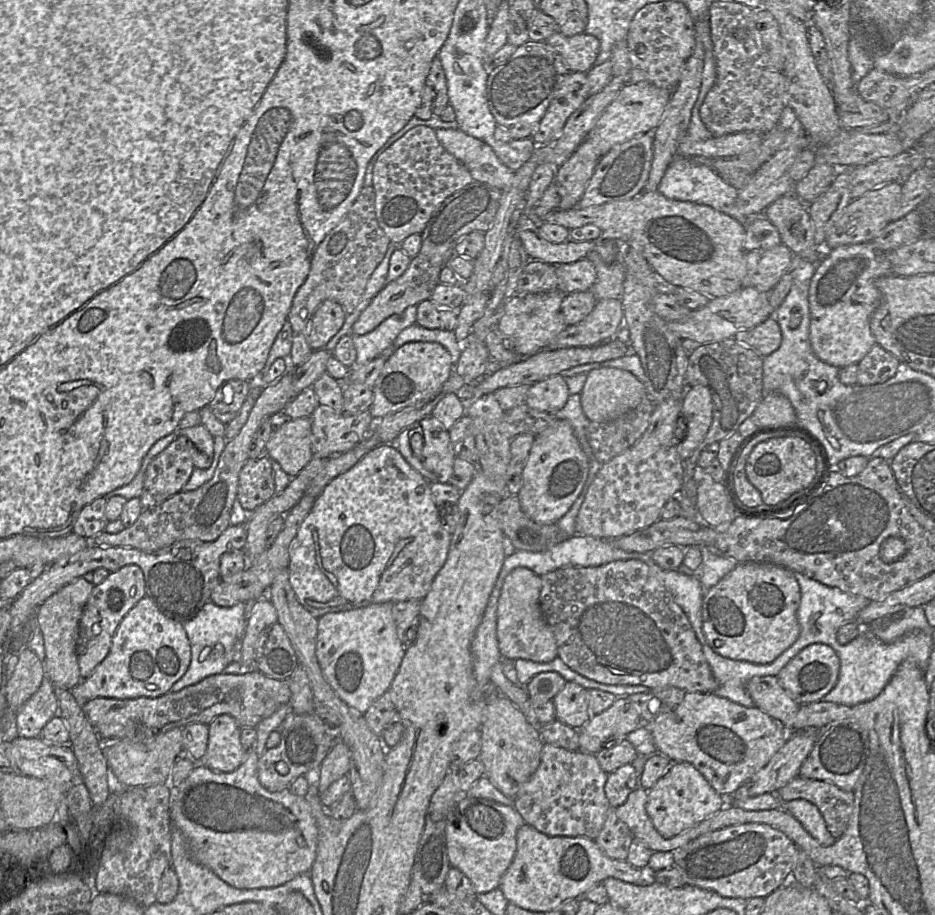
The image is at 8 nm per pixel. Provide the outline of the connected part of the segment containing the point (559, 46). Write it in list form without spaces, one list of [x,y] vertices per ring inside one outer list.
[[[557,30],[546,42],[563,57],[570,72],[588,72],[600,50],[599,40],[587,33],[565,36]]]

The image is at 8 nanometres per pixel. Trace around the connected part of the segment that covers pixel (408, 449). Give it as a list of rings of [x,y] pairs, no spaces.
[[[427,416],[402,431],[394,445],[406,461],[428,482],[449,483],[453,474],[453,463],[456,458],[449,432],[434,417]]]

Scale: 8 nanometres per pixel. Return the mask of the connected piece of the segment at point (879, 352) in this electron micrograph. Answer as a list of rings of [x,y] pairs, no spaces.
[[[876,343],[858,363],[857,383],[883,383],[896,374],[899,364],[900,361],[893,354]]]

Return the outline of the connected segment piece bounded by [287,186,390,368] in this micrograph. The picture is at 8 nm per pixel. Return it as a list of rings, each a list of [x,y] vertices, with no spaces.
[[[364,186],[352,207],[317,247],[305,282],[296,292],[287,320],[292,326],[292,348],[288,358],[290,366],[297,368],[305,363],[313,350],[308,344],[310,321],[325,300],[341,305],[346,315],[360,303],[367,282],[383,260],[389,238],[379,226],[375,215],[375,193],[372,186]]]

